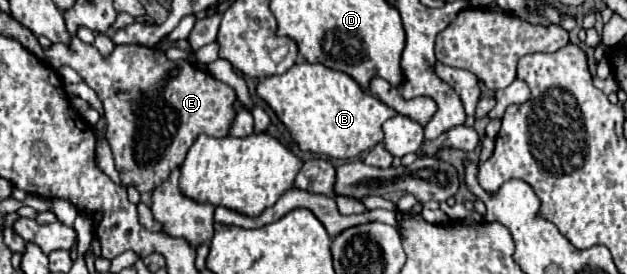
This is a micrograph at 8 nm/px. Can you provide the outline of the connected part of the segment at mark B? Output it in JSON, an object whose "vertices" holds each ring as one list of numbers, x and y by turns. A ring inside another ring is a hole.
{"vertices":[[299,62,281,76,263,78,257,94,273,108,301,150,349,160,371,150,383,140,383,122,397,112,363,88,345,72,335,72,321,64]]}

